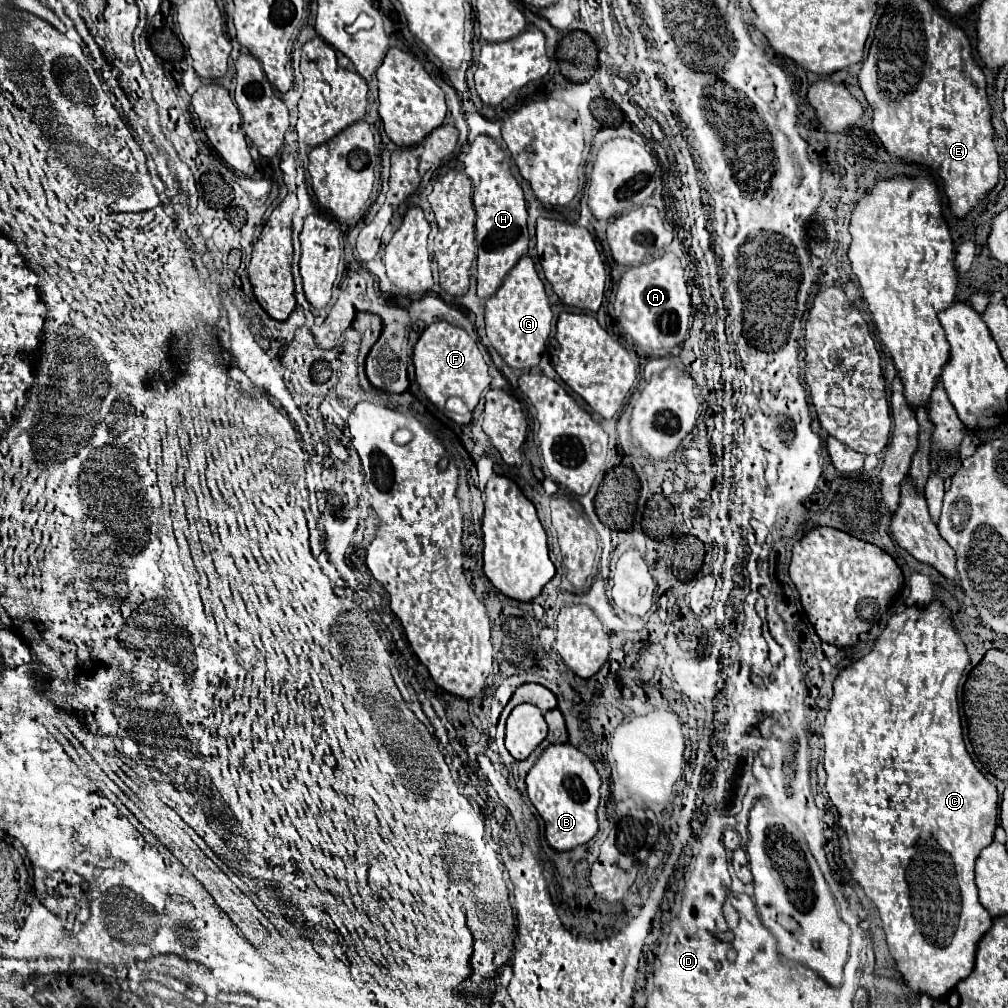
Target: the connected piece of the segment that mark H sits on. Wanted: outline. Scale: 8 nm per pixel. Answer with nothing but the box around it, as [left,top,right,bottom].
[466,135,530,297]

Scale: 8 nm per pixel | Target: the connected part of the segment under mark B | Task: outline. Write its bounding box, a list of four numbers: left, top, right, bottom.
[526,743,600,851]

